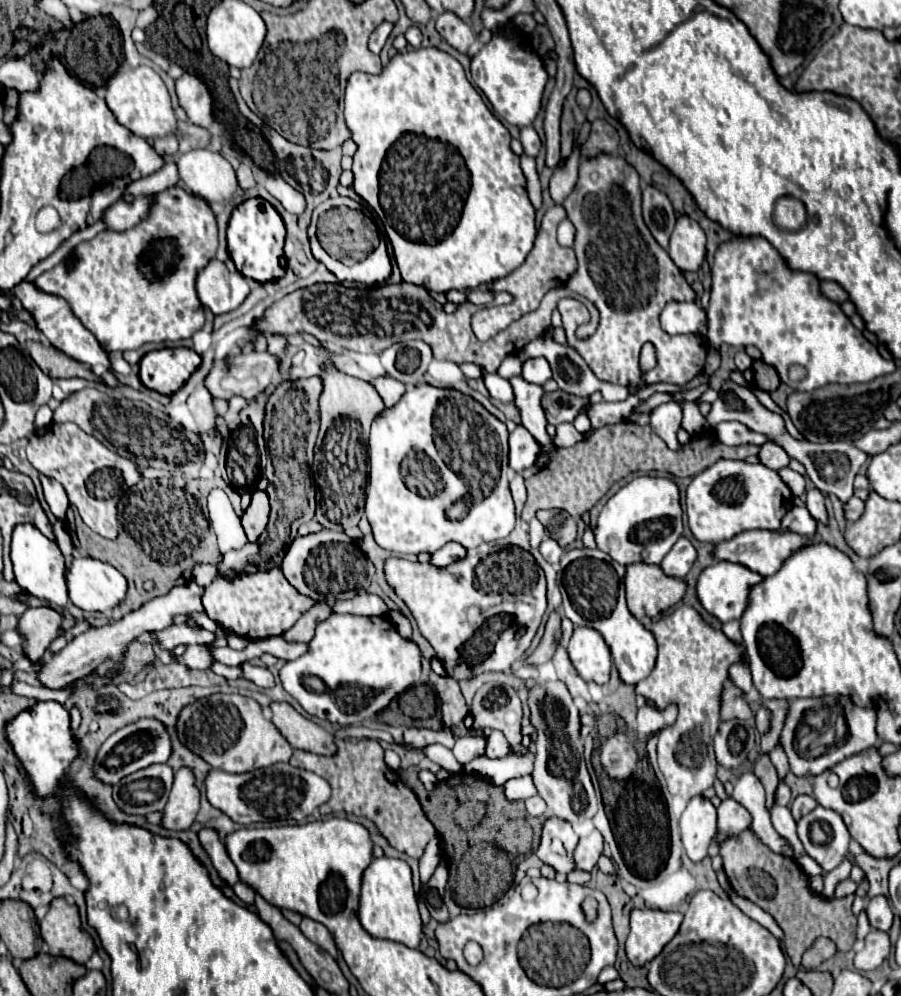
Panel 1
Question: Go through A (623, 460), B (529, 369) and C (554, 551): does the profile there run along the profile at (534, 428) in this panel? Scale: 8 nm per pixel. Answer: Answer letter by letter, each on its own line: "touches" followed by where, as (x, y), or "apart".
A: touches (548, 459)
B: touches (530, 381)
C: apart

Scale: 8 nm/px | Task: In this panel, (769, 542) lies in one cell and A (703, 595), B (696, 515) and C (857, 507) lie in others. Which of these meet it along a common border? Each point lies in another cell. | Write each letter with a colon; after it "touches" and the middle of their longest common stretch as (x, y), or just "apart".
A: touches (741, 565)
B: touches (744, 531)
C: apart

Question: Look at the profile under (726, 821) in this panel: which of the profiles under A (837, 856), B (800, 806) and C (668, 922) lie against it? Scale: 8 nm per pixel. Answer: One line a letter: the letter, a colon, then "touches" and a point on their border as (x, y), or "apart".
A: apart
B: apart
C: apart

